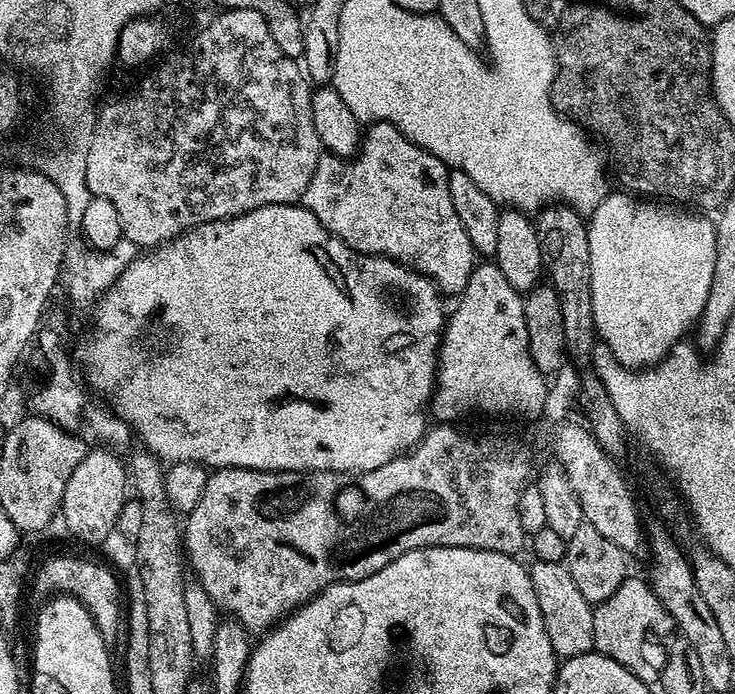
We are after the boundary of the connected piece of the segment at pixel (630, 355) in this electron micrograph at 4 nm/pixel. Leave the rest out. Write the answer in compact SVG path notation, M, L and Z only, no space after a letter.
M610 194L594 209L587 221L588 241L590 242L590 294L592 295L592 313L596 323L596 331L603 347L612 353L612 357L629 370L644 370L655 366L668 355L675 344L681 343L688 332L688 327L699 321L702 310L706 306L706 298L710 294L710 286L714 278L714 258L716 257L716 229L713 221L703 220L700 216L691 216L691 211L677 210L648 198L637 198L632 194Z

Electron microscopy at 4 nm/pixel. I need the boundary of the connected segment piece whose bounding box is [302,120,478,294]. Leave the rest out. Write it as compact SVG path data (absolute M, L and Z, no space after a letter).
M377 120L367 125L355 156L344 159L331 154L321 155L314 178L310 178L310 186L306 186L302 207L318 218L321 229L329 237L341 240L344 247L352 249L353 253L388 256L412 271L422 273L441 293L460 294L470 282L478 257L470 238L466 238L466 230L462 226L462 218L458 218L454 210L454 202L450 202L448 173L444 161L425 148L419 148L394 125Z

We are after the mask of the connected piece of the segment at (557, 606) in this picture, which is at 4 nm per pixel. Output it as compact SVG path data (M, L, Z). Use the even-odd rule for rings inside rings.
M536 560L533 565L530 571L538 598L538 610L542 610L542 622L546 626L546 634L550 634L550 646L554 646L557 657L566 661L593 651L593 605L589 604L586 598L582 598L574 578L570 578L567 563Z

